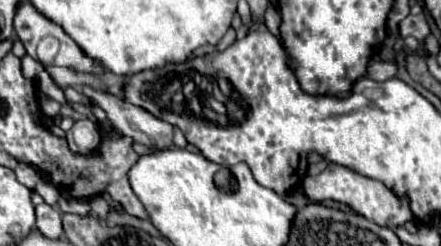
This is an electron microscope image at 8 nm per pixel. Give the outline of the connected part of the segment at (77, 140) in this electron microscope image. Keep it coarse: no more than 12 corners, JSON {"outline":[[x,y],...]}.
{"outline":[[90,118],[66,132],[72,152],[88,154],[102,142]]}

